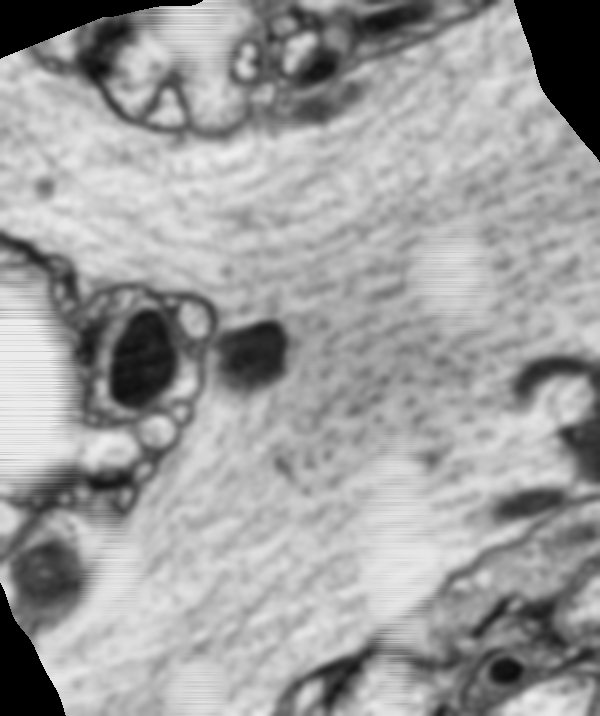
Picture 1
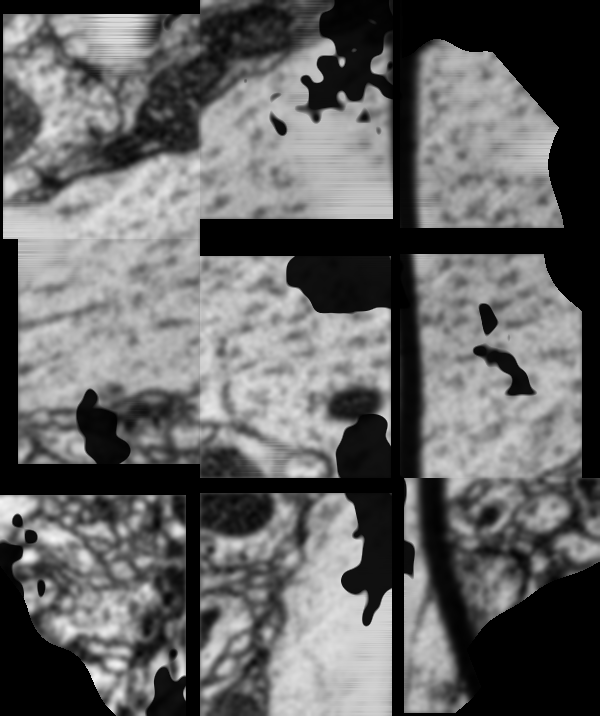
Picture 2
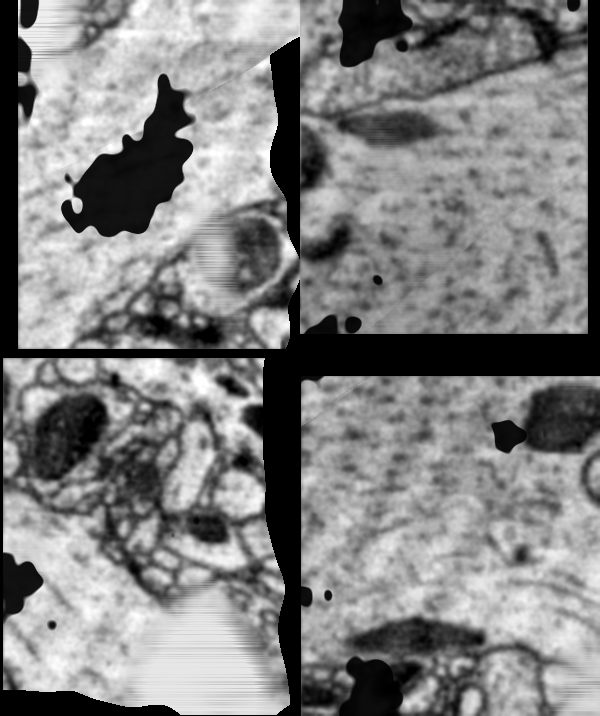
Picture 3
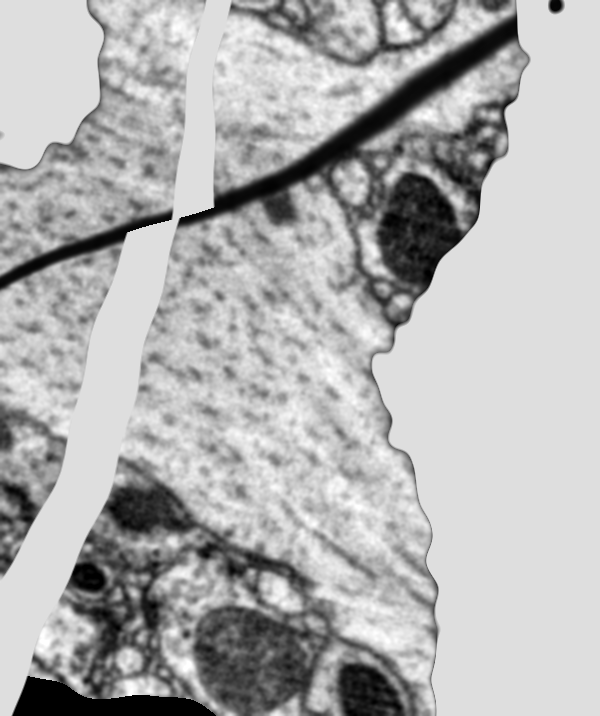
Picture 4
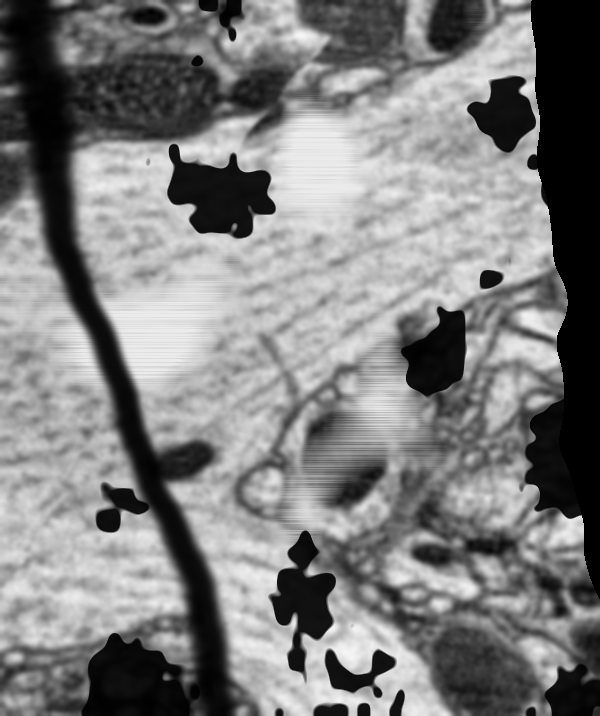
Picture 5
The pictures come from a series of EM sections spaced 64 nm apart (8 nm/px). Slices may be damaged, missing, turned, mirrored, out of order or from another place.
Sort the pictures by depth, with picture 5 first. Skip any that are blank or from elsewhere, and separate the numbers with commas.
5, 2, 4, 1, 3

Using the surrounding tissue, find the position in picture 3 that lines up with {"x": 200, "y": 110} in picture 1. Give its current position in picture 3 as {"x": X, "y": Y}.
{"x": 528, "y": 672}

